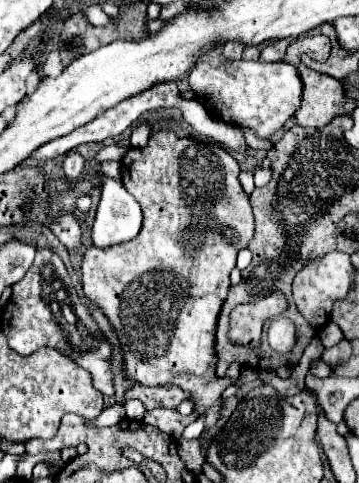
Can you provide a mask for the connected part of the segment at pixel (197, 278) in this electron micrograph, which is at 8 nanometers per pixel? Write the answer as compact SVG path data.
M160 129L154 135L150 135L150 141L146 147L142 149L130 149L124 157L122 157L122 185L126 187L126 191L140 203L142 213L144 213L144 225L138 233L136 239L128 241L128 243L120 243L120 245L110 245L110 247L92 247L90 251L86 251L84 261L82 261L82 285L84 285L84 295L98 303L98 307L104 311L104 315L110 319L112 327L118 333L122 351L124 351L124 363L126 363L126 375L128 379L142 383L142 385L166 385L166 383L174 383L180 389L188 391L190 397L194 399L196 407L194 411L198 411L200 415L206 413L206 427L214 427L218 417L220 417L220 405L222 405L222 391L226 389L226 381L216 379L214 373L214 325L218 321L218 313L220 307L226 299L228 287L230 287L230 271L236 267L236 255L240 249L244 249L248 245L248 241L254 235L254 215L252 215L252 207L248 201L248 195L244 193L238 175L240 175L240 165L238 161L222 147L216 147L216 143L210 141L198 141L198 147L190 145L190 137L178 137L174 131L170 129Z

